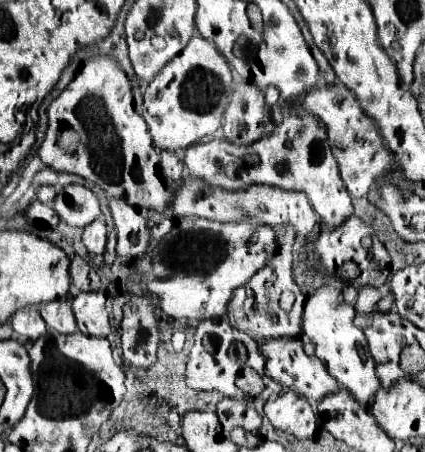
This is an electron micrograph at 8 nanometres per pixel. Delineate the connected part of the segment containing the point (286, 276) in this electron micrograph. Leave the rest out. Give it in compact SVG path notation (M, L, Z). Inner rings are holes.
M281 224L277 226L277 250L285 250L285 258L273 258L269 260L269 266L261 268L267 270L269 274L259 274L259 278L251 284L245 284L237 288L229 302L227 318L233 328L239 328L253 336L255 340L263 338L279 338L279 336L289 336L289 338L299 338L303 334L301 330L301 314L303 314L303 302L305 294L301 288L297 288L293 280L293 242L295 242L295 228L291 224ZM263 276L263 278L261 278ZM285 290L291 290L295 296L295 302L289 310L281 308L281 294Z

